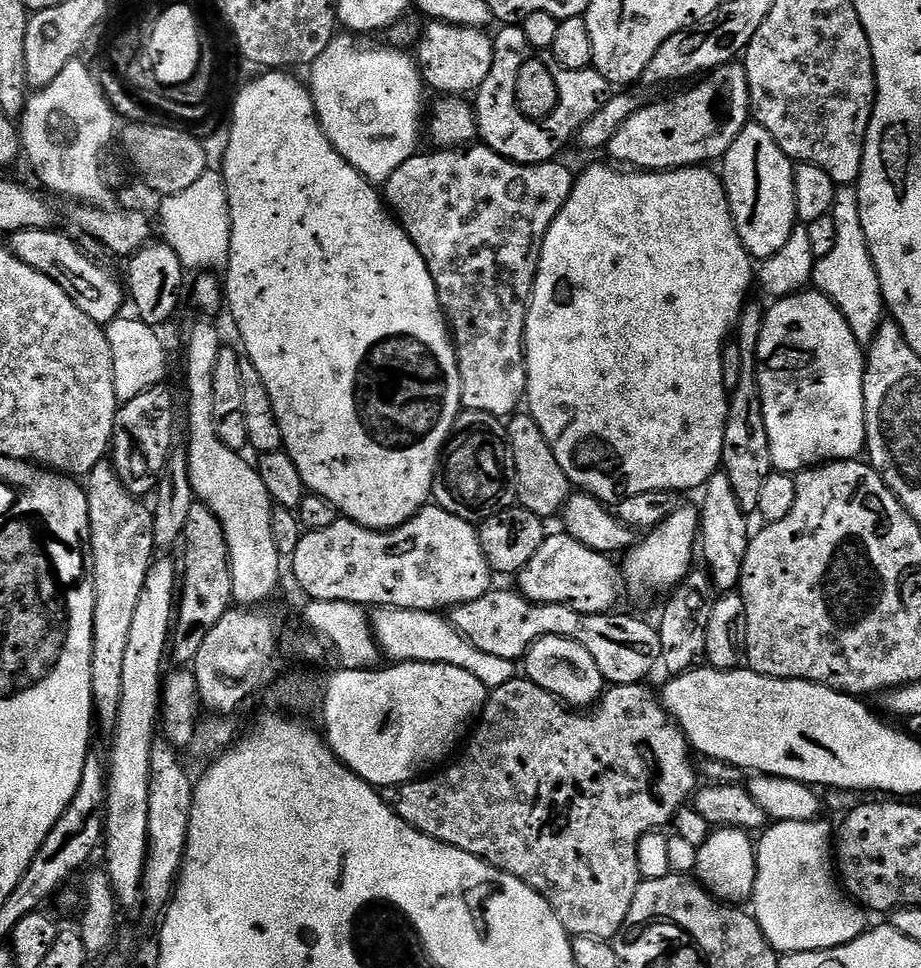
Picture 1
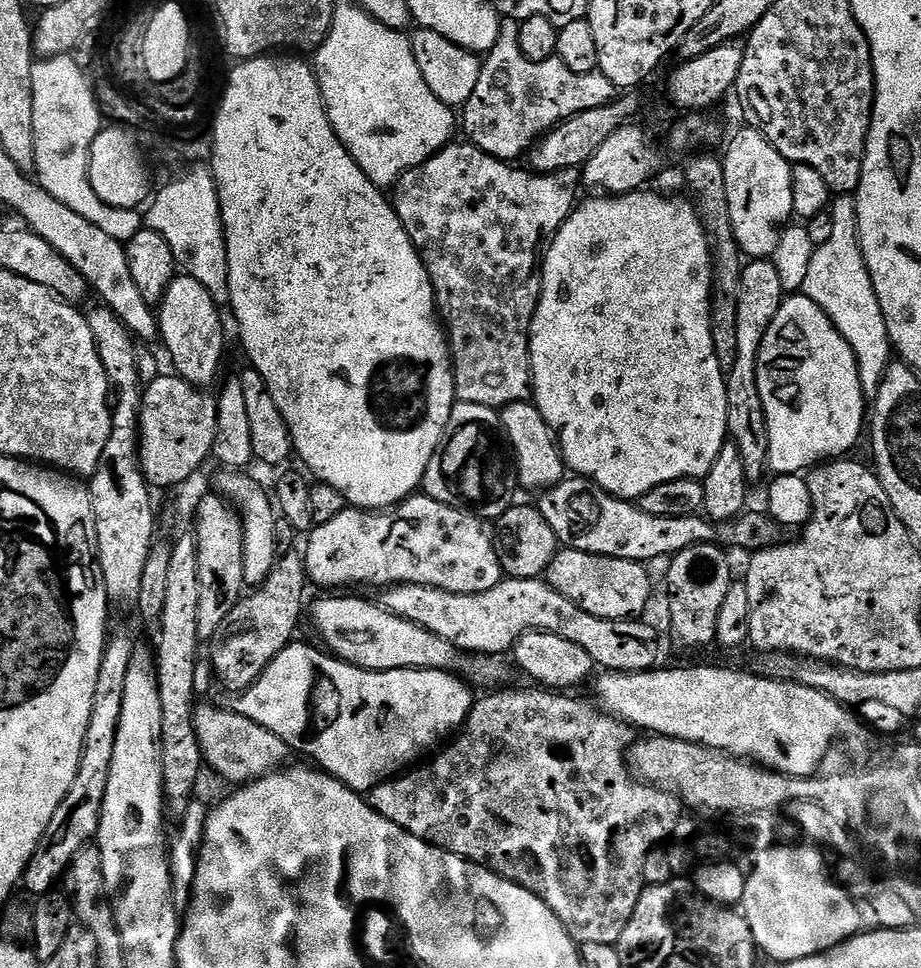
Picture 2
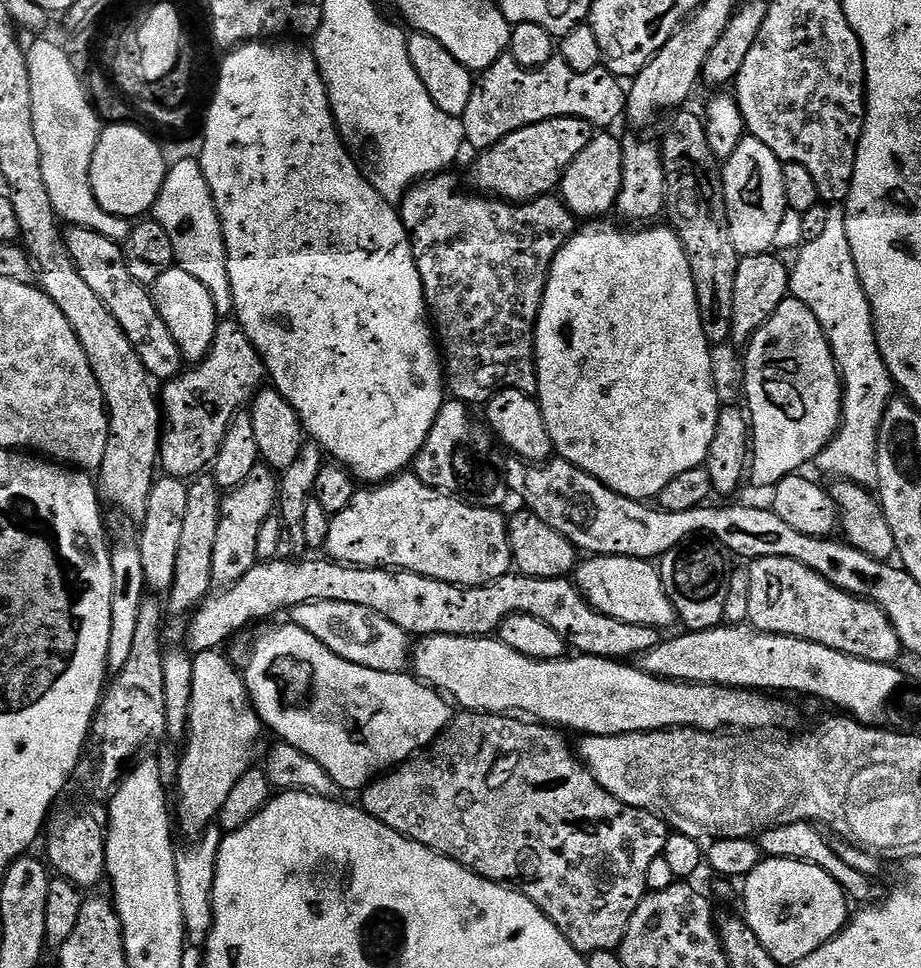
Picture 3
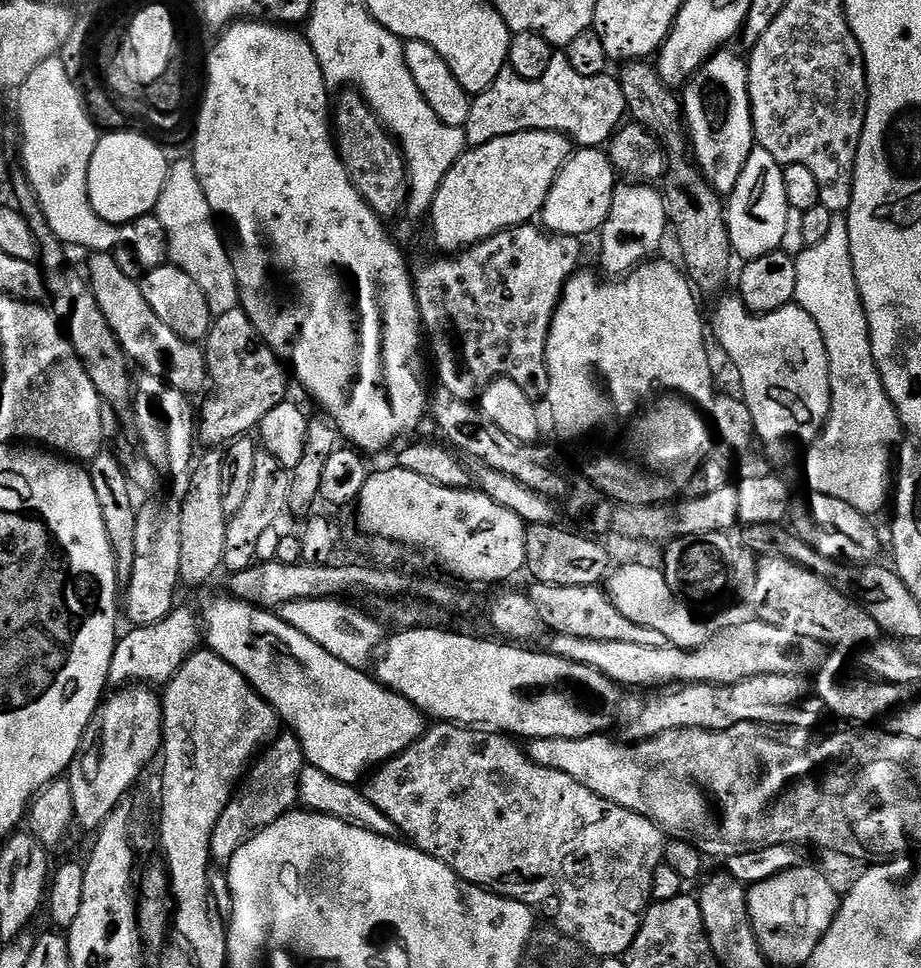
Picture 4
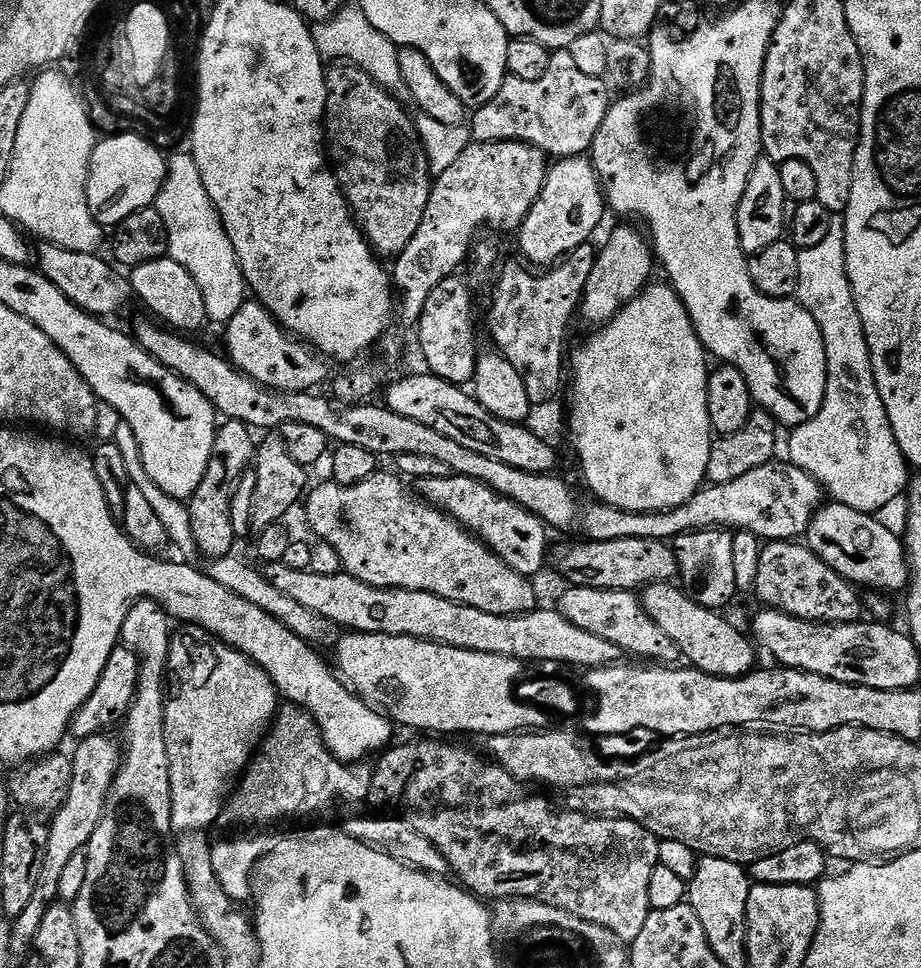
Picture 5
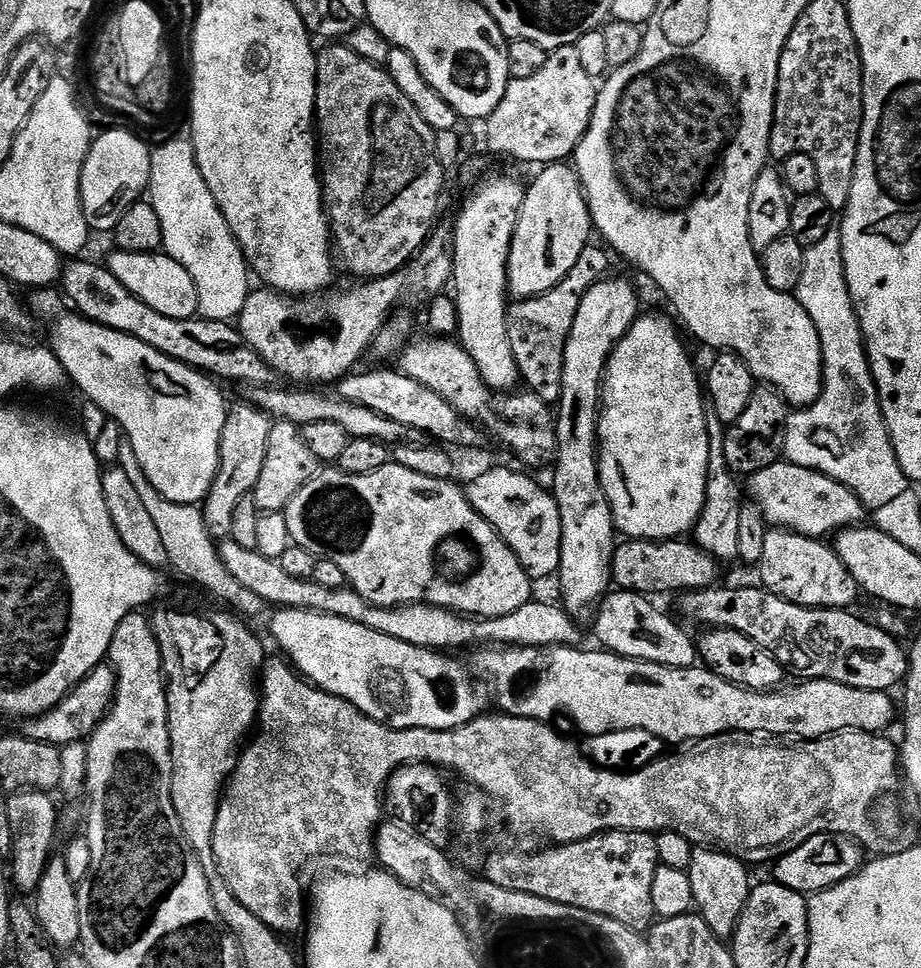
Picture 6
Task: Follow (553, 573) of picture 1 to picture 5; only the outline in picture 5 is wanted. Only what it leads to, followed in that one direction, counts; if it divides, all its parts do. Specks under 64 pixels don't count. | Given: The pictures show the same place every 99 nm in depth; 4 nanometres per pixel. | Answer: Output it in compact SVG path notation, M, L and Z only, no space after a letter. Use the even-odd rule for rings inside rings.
M672 582L649 584L643 589L642 599L646 614L650 614L650 618L654 618L658 626L662 626L662 630L674 642L674 646L678 646L681 657L699 672L735 678L747 676L757 667L757 645L747 635L744 637L717 609L694 602L683 587Z

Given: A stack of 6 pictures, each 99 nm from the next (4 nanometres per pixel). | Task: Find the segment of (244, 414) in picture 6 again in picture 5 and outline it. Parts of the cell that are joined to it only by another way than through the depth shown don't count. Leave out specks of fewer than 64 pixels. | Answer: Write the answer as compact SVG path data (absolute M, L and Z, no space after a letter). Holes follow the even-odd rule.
M224 420L216 429L214 450L210 454L210 462L206 466L206 474L202 474L202 486L194 490L192 499L187 501L190 514L190 530L194 530L194 542L197 553L208 556L209 561L221 560L223 556L233 555L238 537L234 534L234 526L230 522L230 502L234 498L234 490L244 472L253 467L258 440L253 429L237 420Z

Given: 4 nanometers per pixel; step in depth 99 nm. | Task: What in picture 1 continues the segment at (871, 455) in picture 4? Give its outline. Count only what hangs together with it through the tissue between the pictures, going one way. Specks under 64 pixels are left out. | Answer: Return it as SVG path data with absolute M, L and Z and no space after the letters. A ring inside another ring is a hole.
M837 187L830 215L834 218L834 226L838 226L838 242L834 242L834 250L830 250L830 254L817 259L816 269L812 271L812 284L815 291L829 296L834 306L838 306L850 330L854 330L854 338L867 346L880 329L886 309L882 286L866 242L866 230L862 230L862 210L855 187Z

